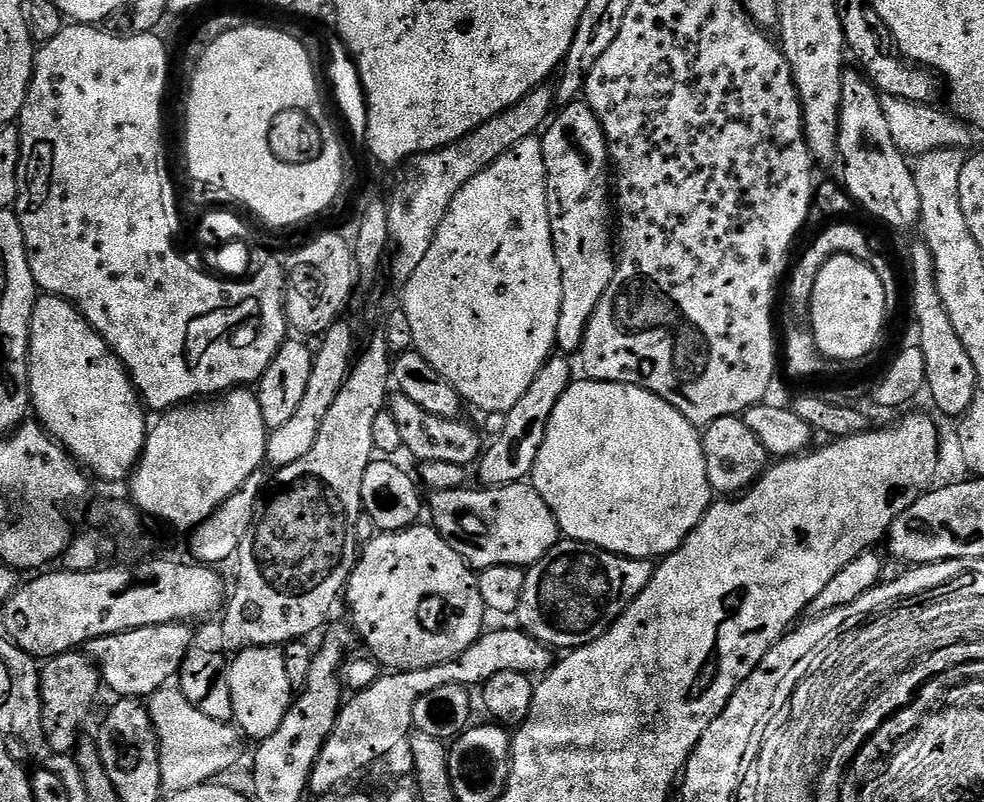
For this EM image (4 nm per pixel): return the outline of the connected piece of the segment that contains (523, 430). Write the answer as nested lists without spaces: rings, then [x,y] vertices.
[[[553,354],[538,370],[534,382],[530,382],[530,390],[514,402],[506,418],[506,427],[502,434],[493,439],[483,449],[478,461],[480,468],[479,483],[484,486],[501,488],[507,484],[519,484],[527,481],[534,470],[534,462],[538,458],[538,450],[542,450],[542,438],[546,438],[546,426],[550,422],[550,414],[554,414],[554,406],[558,406],[558,398],[566,394],[566,390],[574,382],[572,364],[567,355]]]

